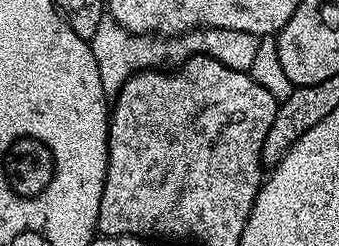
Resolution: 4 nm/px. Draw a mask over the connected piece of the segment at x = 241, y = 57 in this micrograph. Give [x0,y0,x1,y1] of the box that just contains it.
[91,17,261,96]

